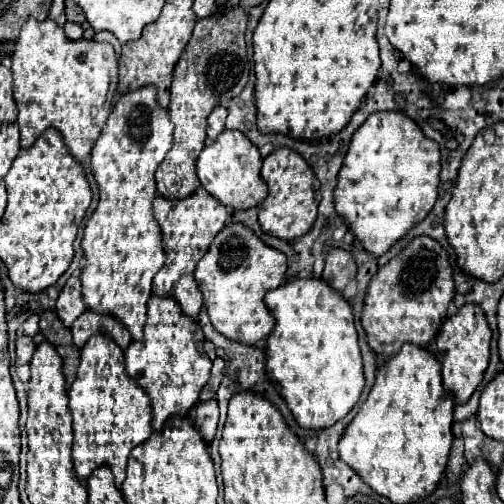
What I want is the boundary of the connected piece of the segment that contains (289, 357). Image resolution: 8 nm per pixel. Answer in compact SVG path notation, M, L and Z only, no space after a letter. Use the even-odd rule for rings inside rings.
M298 278L266 294L276 326L266 340L266 370L302 428L322 430L344 418L364 388L352 306L320 278Z

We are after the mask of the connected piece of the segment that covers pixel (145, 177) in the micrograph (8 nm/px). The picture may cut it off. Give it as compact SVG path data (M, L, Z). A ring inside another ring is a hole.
M138 88L118 98L90 154L100 202L88 218L82 236L82 252L86 256L80 274L82 300L88 310L120 320L132 340L144 336L152 280L166 258L162 234L152 216L152 202L158 194L154 172L172 146L172 132L174 126L168 112L156 102L156 88Z

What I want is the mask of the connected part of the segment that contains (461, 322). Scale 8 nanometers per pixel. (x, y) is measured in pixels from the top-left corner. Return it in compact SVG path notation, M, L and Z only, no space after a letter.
M476 304L462 306L442 324L434 342L434 356L442 366L442 384L446 386L446 394L450 394L456 404L468 402L474 390L480 386L490 358L490 336L492 332L488 328L486 316Z

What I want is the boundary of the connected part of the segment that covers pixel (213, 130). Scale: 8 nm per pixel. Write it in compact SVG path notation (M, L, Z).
M216 106L212 110L212 114L208 116L208 138L216 140L218 134L224 130L224 122L226 122L226 108L224 106Z

